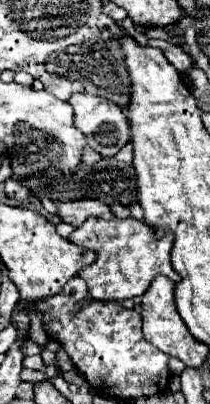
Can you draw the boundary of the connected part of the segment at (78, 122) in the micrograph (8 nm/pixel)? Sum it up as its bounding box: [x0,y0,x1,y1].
[68,93,128,157]

